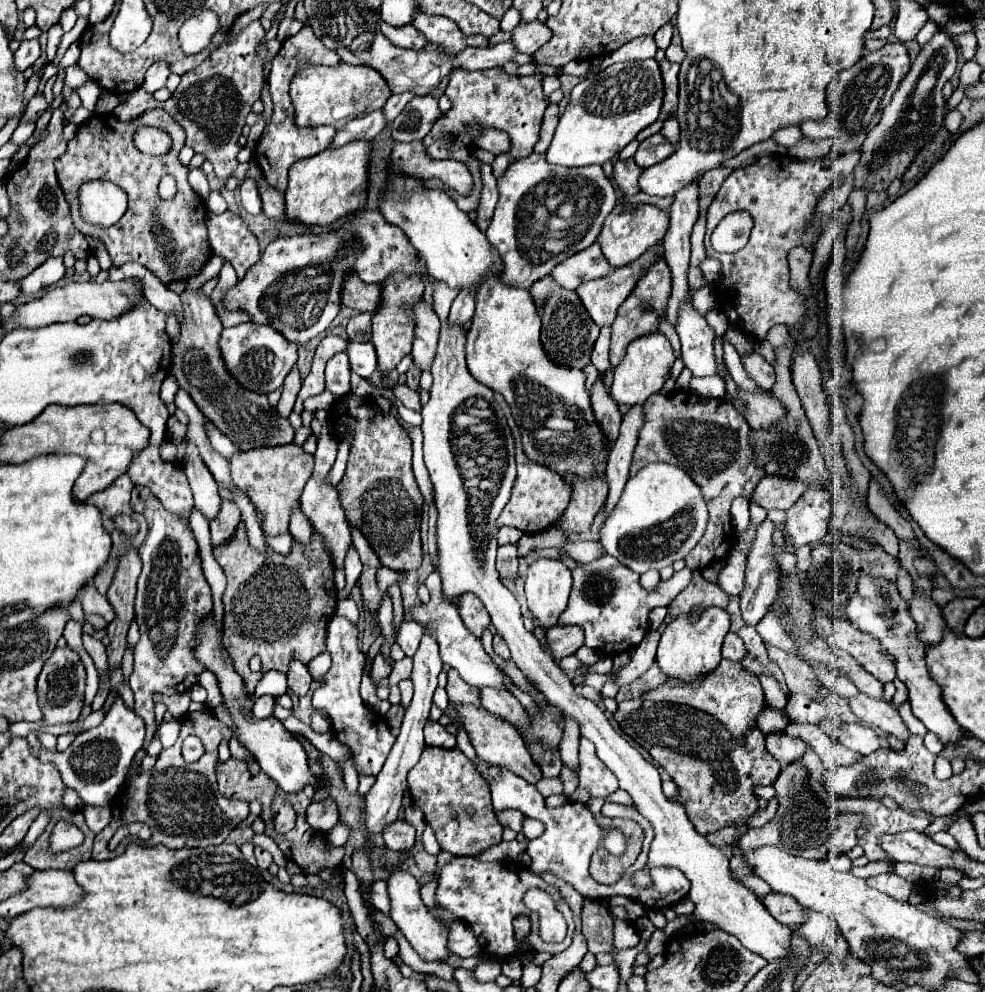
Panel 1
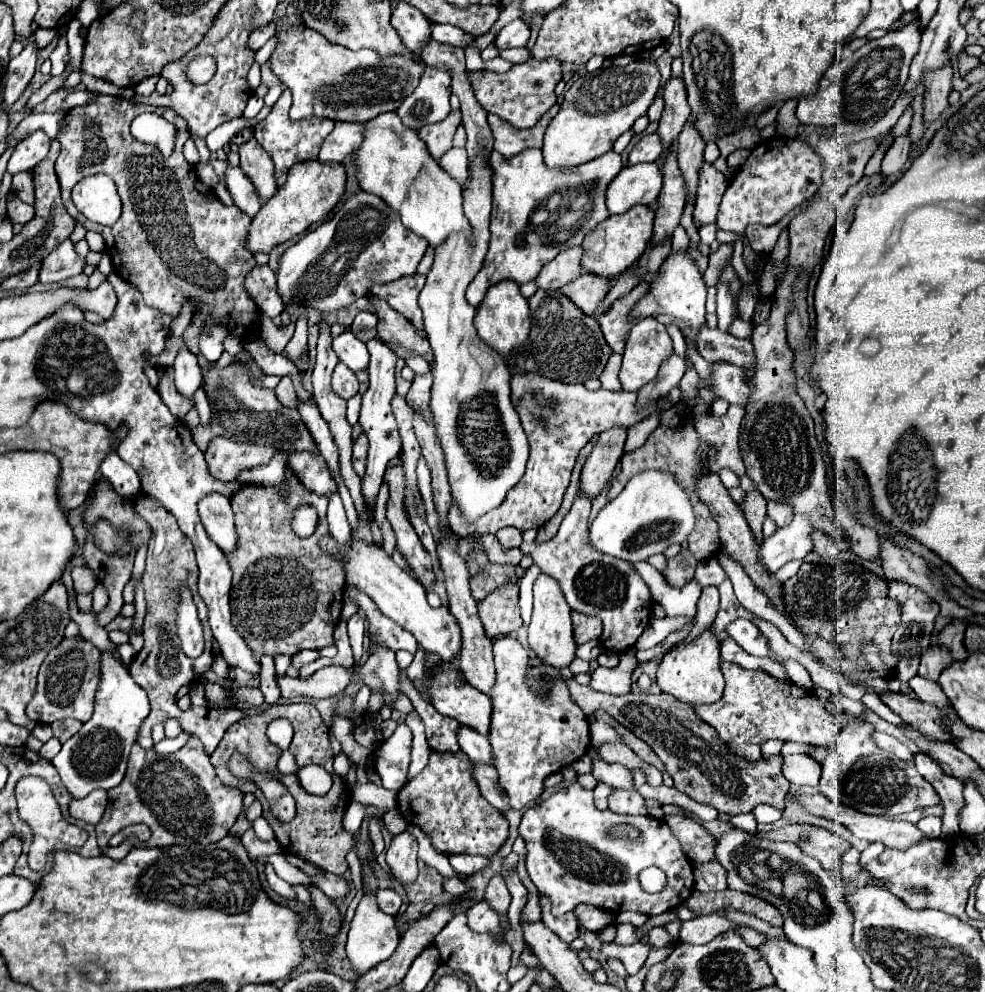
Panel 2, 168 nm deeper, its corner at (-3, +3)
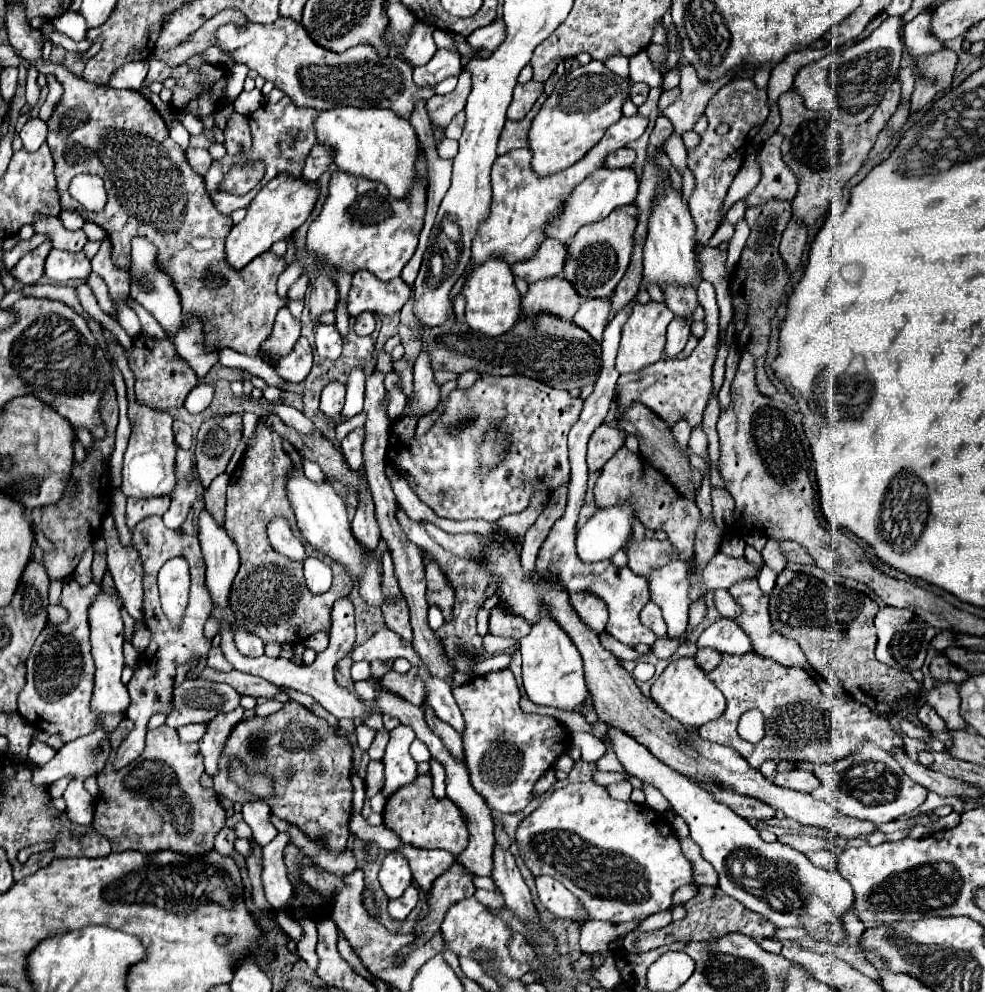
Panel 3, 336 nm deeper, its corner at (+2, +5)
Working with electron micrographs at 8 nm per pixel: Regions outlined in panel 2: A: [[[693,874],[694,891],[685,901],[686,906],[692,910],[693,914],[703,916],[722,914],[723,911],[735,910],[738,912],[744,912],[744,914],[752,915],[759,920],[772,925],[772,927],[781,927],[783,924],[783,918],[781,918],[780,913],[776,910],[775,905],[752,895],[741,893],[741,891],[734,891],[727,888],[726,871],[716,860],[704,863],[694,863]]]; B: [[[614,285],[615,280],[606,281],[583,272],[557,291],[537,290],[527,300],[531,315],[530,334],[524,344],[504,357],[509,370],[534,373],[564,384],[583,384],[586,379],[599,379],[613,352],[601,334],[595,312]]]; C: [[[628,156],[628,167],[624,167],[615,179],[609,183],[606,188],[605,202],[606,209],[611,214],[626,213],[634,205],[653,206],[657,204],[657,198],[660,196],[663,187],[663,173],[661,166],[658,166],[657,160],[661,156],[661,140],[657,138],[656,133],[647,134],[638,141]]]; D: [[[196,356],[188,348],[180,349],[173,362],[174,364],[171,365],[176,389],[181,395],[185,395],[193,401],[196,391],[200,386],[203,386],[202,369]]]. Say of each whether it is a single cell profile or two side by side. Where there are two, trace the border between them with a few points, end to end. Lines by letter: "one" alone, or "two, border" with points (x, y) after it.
A: two, border (726, 888), (710, 891), (694, 890)
B: two, border (557, 290), (564, 294), (586, 315), (594, 316)
C: two, border (656, 162), (638, 162), (629, 166)
D: one

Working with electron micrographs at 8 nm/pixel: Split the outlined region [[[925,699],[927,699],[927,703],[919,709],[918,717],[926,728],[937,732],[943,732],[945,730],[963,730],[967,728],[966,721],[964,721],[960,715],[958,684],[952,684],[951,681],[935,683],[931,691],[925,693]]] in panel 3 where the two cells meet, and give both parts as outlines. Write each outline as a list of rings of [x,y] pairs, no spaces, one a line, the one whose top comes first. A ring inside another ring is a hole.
[[[951,681],[935,683],[931,691],[925,693],[925,699],[945,721],[947,731],[967,728],[966,721],[960,715],[958,684],[952,684]]]
[[[925,703],[925,705],[919,709],[918,717],[921,720],[920,722],[929,730],[937,732],[947,730],[945,721],[939,717],[935,708],[929,705],[929,703]]]

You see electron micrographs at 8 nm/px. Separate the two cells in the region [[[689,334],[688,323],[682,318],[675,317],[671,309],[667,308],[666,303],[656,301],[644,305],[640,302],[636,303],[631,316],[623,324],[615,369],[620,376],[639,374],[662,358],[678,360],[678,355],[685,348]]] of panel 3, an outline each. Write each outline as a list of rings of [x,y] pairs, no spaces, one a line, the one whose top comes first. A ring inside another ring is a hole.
[[[651,301],[642,305],[640,302],[633,306],[631,316],[623,324],[621,331],[621,341],[618,347],[615,369],[620,376],[628,374],[639,374],[648,366],[654,365],[657,361],[664,358],[664,347],[666,345],[666,332],[675,318],[671,309],[665,303]]]
[[[675,317],[669,323],[666,332],[666,345],[664,347],[664,358],[678,360],[678,355],[685,348],[690,334],[688,323],[682,318]]]

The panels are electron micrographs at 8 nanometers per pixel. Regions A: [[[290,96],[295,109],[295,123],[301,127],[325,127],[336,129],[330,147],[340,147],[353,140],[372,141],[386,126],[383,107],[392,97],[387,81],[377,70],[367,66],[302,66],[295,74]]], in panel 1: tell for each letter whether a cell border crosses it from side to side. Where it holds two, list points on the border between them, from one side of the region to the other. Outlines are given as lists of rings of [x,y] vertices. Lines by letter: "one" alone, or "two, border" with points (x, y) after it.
A: two, border (382, 109), (378, 107), (363, 115), (354, 117), (336, 131)

